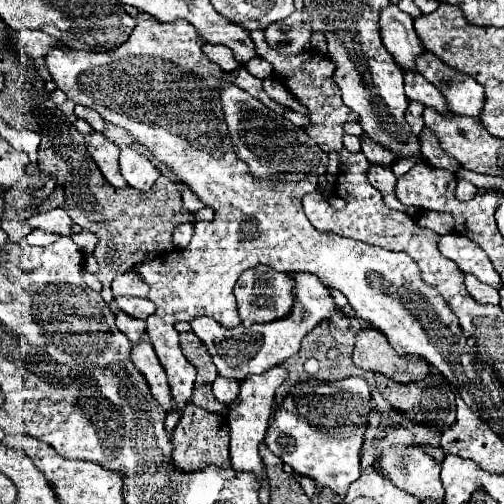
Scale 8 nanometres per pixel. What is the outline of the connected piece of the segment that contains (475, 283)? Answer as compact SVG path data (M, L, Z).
M466 275L466 289L472 297L476 297L480 303L494 303L498 305L500 303L500 295L494 287L486 285L486 283L480 283L474 275Z

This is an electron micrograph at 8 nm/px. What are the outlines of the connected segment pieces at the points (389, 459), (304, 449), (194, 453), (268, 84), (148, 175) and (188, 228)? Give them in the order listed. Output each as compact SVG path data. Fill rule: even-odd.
M398 427L398 429L390 429L390 433L378 441L378 467L374 467L378 471L378 475L386 477L390 483L394 483L396 487L404 489L406 493L412 493L418 499L434 499L434 501L442 501L444 499L444 487L440 481L440 463L434 461L432 455L428 455L422 445L418 445L414 441L414 435L406 429L406 427Z
M350 377L334 383L300 383L292 387L290 395L284 399L282 409L274 411L270 427L266 431L268 449L278 455L284 463L288 463L296 473L316 479L320 485L330 487L338 495L348 491L348 485L360 477L360 447L364 429L370 415L370 385L360 377Z
M194 403L182 407L180 421L172 431L172 461L180 473L200 471L204 465L218 465L220 469L230 469L230 445L228 445L228 421L222 415L208 413Z
M271 78L263 80L263 88L269 97L279 104L290 107L291 109L306 115L306 113L308 113L306 107L300 105L300 103L298 103L290 93L288 93L288 90L281 81L273 80L274 79Z
M136 149L120 151L120 171L122 177L128 181L128 185L140 191L148 191L160 175L158 169L152 165L152 161L146 155L138 153Z
M192 223L178 225L178 227L174 229L174 237L172 237L172 241L174 241L174 247L178 247L178 249L184 249L184 247L190 243L190 239L192 239L192 233L194 233L194 225L192 225Z

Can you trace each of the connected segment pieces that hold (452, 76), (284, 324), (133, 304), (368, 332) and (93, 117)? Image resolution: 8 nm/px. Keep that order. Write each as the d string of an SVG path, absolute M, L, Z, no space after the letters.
M424 51L424 55L416 59L416 69L444 95L448 109L454 115L480 115L484 105L484 87L474 77L448 67L430 51Z
M298 271L298 273L292 273L292 279L294 279L294 289L292 289L294 305L292 305L290 313L282 319L262 323L262 325L254 323L252 327L244 327L244 329L238 329L238 327L224 329L212 317L196 317L190 321L192 331L208 347L212 361L216 363L216 369L220 375L230 375L232 379L242 381L248 375L268 371L270 367L274 367L274 365L282 363L284 359L292 357L294 353L298 353L302 337L324 319L332 321L342 331L348 329L348 319L342 315L340 309L332 307L332 297L328 295L326 287L322 285L322 281L316 275Z
M114 297L114 307L134 319L146 319L156 309L150 303L150 299L138 299L138 297Z
M372 327L360 329L356 333L352 361L366 371L384 373L386 377L398 383L410 383L416 379L424 379L430 373L426 361L418 359L416 355L396 353L396 349L388 343L386 335Z
M76 105L74 113L76 113L76 117L86 119L86 121L92 125L94 131L100 131L100 133L106 131L106 123L104 123L104 119L102 119L94 109L88 109L88 107L82 107L82 105Z

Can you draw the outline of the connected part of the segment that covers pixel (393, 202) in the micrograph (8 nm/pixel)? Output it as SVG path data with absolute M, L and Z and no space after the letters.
M370 167L368 171L368 181L382 193L382 199L384 203L390 207L390 209L396 209L396 211L404 211L408 215L420 215L422 209L418 207L406 207L398 201L394 189L396 189L396 181L392 181L392 171L388 167Z

